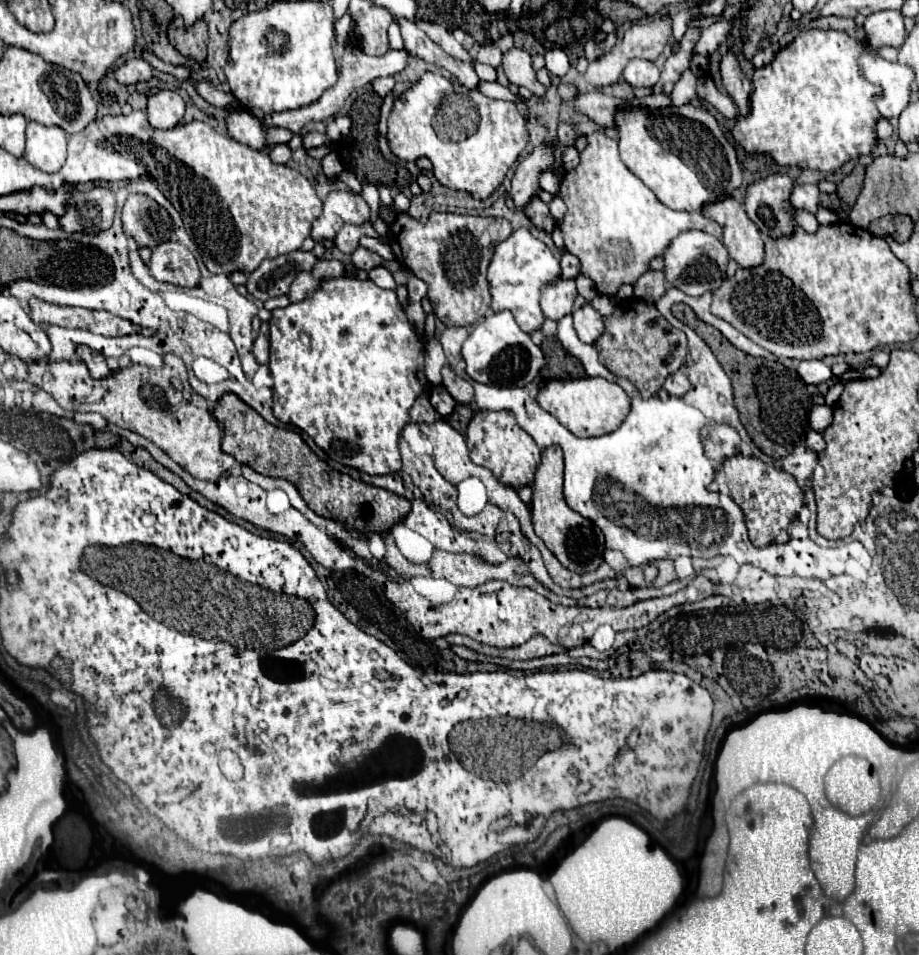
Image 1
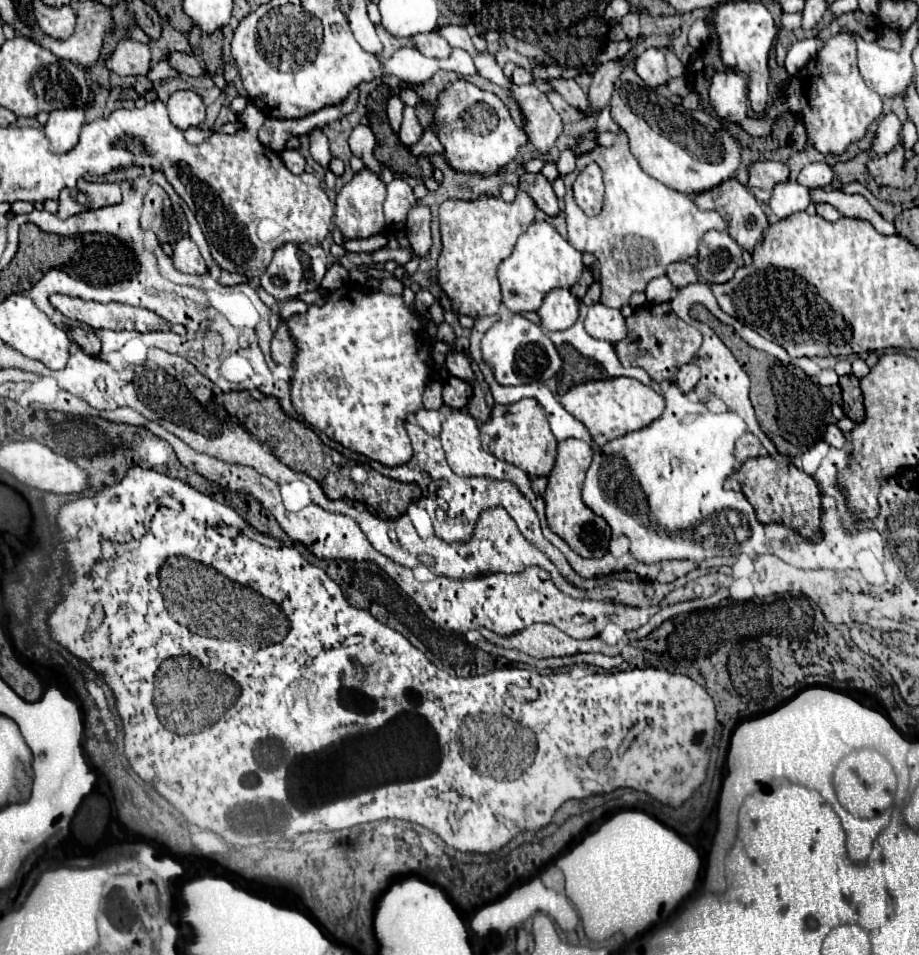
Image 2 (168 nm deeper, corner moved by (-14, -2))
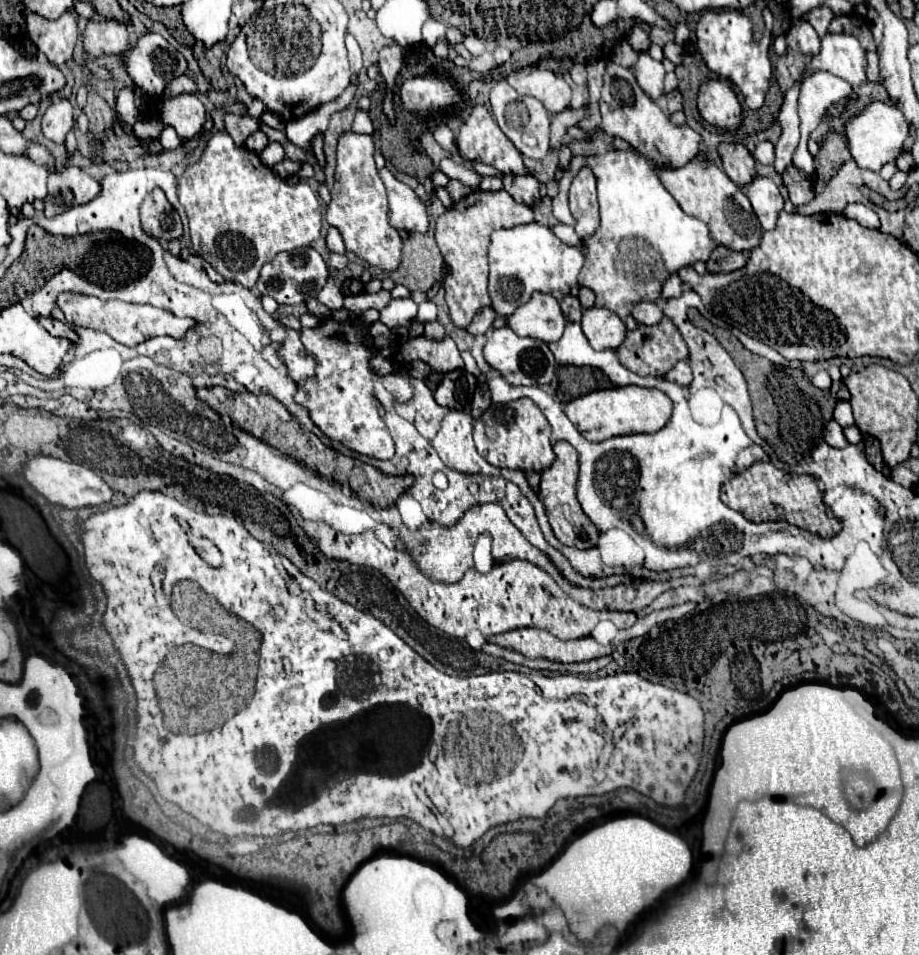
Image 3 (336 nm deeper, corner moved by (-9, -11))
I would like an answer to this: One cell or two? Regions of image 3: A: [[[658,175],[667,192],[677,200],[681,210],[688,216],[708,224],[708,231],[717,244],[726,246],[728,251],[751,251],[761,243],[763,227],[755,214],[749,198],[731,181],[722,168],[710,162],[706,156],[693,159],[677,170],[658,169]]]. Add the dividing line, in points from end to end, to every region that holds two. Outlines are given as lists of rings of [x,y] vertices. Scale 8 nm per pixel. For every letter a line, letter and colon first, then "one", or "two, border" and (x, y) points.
A: one

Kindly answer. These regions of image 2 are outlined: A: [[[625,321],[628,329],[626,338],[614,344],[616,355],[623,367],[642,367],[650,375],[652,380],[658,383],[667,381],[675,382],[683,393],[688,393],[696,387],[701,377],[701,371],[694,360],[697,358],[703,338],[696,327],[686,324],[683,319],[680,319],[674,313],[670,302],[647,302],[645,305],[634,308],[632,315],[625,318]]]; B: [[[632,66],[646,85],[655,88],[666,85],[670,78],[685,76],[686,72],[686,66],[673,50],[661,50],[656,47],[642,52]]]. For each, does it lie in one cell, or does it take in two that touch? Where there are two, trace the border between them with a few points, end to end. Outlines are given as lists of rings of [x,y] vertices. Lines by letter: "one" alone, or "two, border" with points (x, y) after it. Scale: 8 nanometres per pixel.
A: two, border (693, 361), (685, 362), (677, 369), (675, 381)
B: two, border (664, 50), (666, 71), (669, 78)

